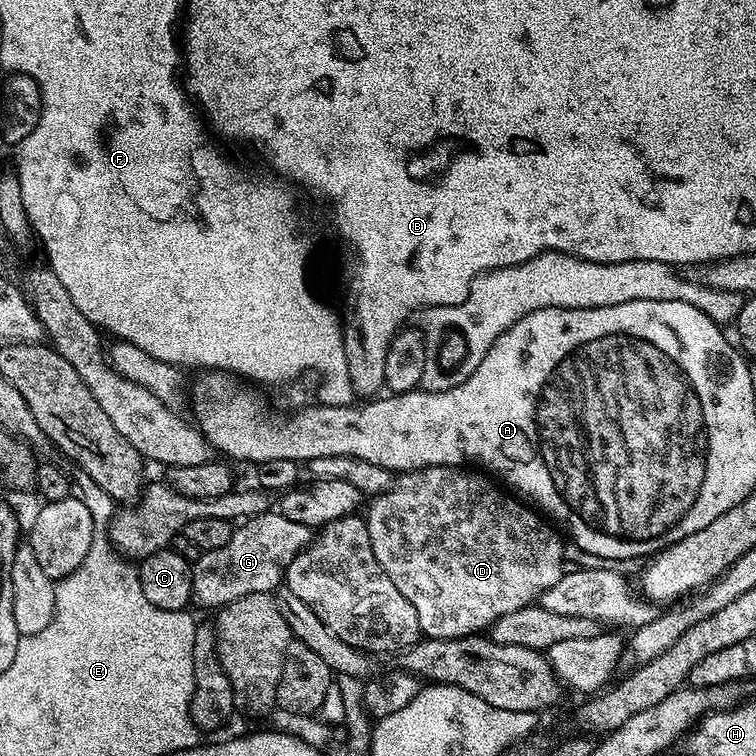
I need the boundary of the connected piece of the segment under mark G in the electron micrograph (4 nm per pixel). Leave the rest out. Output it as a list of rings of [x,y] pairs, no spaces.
[[[269,510],[262,513],[261,516],[254,516],[245,519],[233,531],[230,542],[218,550],[210,550],[203,553],[195,561],[194,571],[192,574],[192,598],[198,605],[204,608],[213,608],[219,610],[232,601],[249,596],[255,592],[272,592],[275,584],[285,579],[288,571],[288,564],[293,560],[303,548],[308,547],[314,539],[313,529],[307,528],[302,522],[292,522],[286,518],[279,510]]]

